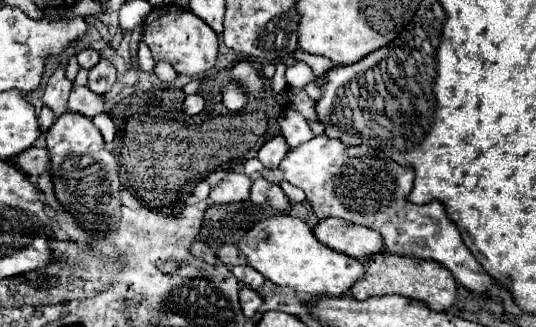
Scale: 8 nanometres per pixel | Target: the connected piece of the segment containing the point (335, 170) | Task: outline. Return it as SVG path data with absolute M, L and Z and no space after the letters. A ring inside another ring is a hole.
M322 134L322 136L312 138L310 142L294 148L294 150L288 150L288 154L284 156L284 160L280 162L280 166L276 170L264 172L264 168L262 168L260 172L268 182L280 184L280 180L288 180L296 188L304 190L306 200L312 204L312 210L316 212L318 218L336 216L336 218L342 218L346 222L372 228L372 230L382 234L384 248L388 252L394 252L394 254L400 254L400 256L416 256L416 258L424 258L424 260L436 260L436 262L444 264L454 274L458 284L476 292L478 296L482 296L482 300L484 300L484 296L488 296L488 300L496 300L496 304L502 306L502 298L494 296L494 292L492 292L494 290L492 276L488 276L488 272L484 272L482 264L462 244L460 232L458 232L456 224L452 224L452 220L448 218L444 204L438 202L438 200L432 200L428 204L418 206L418 204L412 204L408 200L408 194L410 194L412 184L414 184L414 168L412 166L396 164L392 158L388 158L378 148L346 146L342 140L328 138L328 136Z

